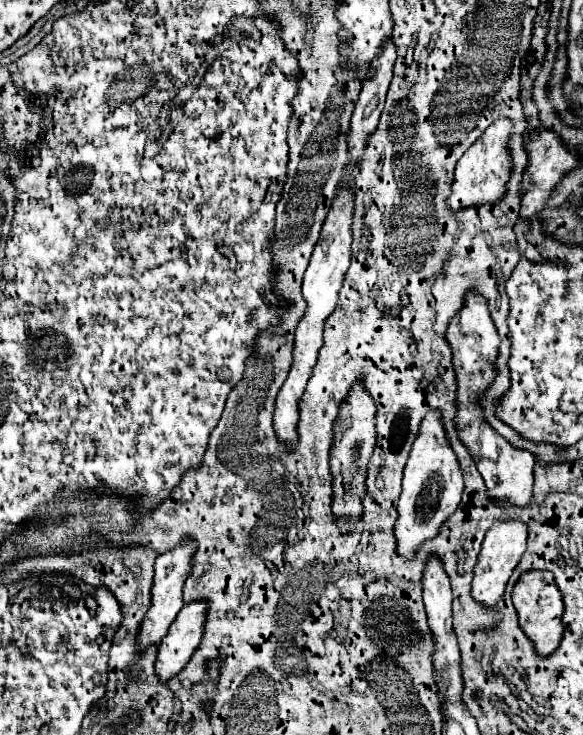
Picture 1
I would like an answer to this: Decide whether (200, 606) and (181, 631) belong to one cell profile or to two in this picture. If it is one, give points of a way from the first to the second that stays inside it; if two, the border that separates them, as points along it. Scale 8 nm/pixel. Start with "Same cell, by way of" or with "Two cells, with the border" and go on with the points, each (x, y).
Same cell, by way of (185, 616)

